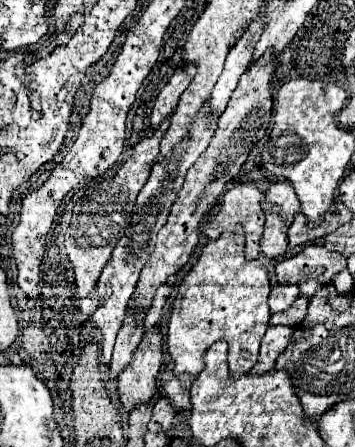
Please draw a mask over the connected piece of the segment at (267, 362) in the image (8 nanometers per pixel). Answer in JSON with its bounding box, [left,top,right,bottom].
[250,325,292,375]

